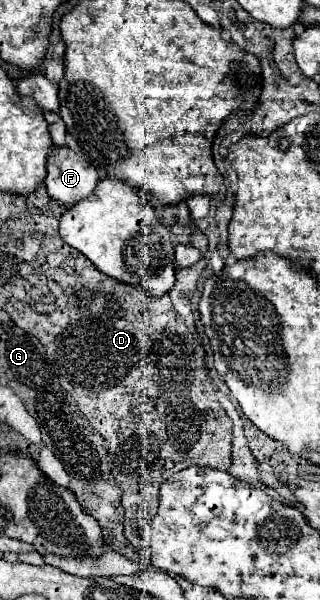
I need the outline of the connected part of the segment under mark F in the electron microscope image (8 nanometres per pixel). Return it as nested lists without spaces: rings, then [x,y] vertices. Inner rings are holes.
[[[53,146],[45,178],[47,192],[53,200],[65,208],[71,208],[73,204],[85,200],[85,196],[91,196],[97,182],[99,174],[83,152]]]

